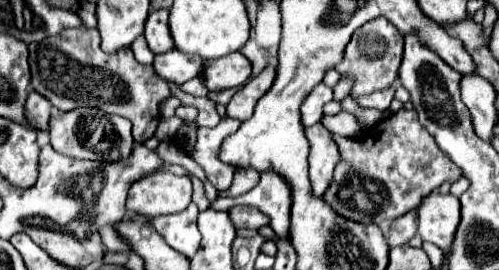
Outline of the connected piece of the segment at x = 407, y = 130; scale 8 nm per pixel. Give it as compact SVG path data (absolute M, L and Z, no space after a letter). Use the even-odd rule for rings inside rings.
M400 109L370 127L360 139L332 137L340 151L340 163L322 199L334 207L334 213L356 223L374 223L382 227L416 209L420 199L436 191L444 181L462 177L462 171L438 149L434 137L420 125L416 111Z

